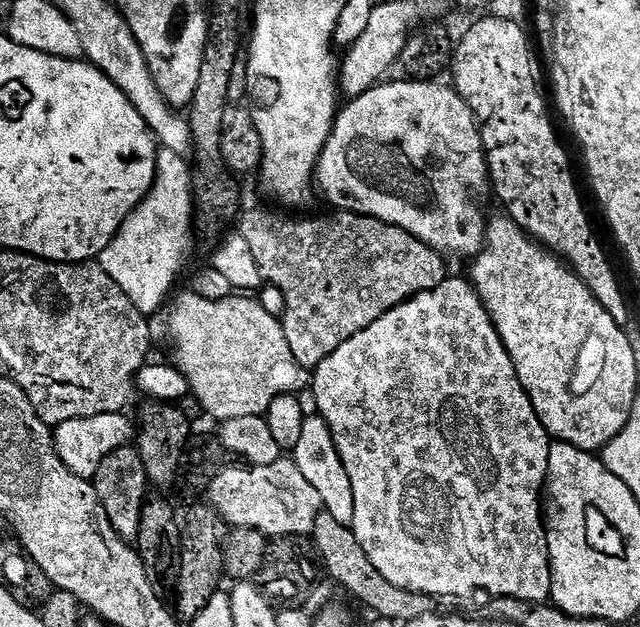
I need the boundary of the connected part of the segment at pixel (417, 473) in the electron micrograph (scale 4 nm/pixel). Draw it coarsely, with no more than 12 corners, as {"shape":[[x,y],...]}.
{"shape":[[450,276],[311,373],[359,547],[550,600],[551,438]]}

